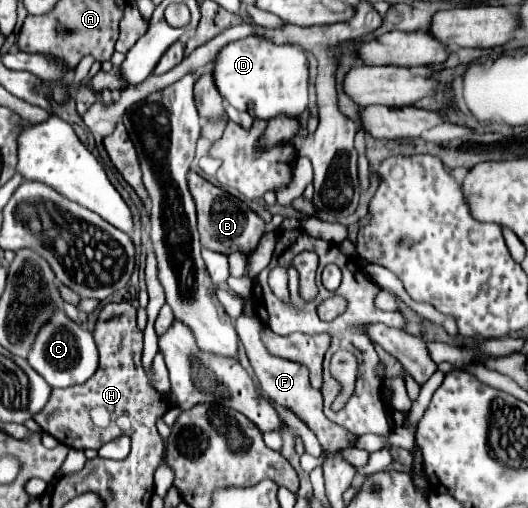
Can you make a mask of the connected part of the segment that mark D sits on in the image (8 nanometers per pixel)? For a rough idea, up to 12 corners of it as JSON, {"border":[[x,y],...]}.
{"border":[[257,37],[213,59],[219,95],[255,119],[309,103],[309,55]]}

